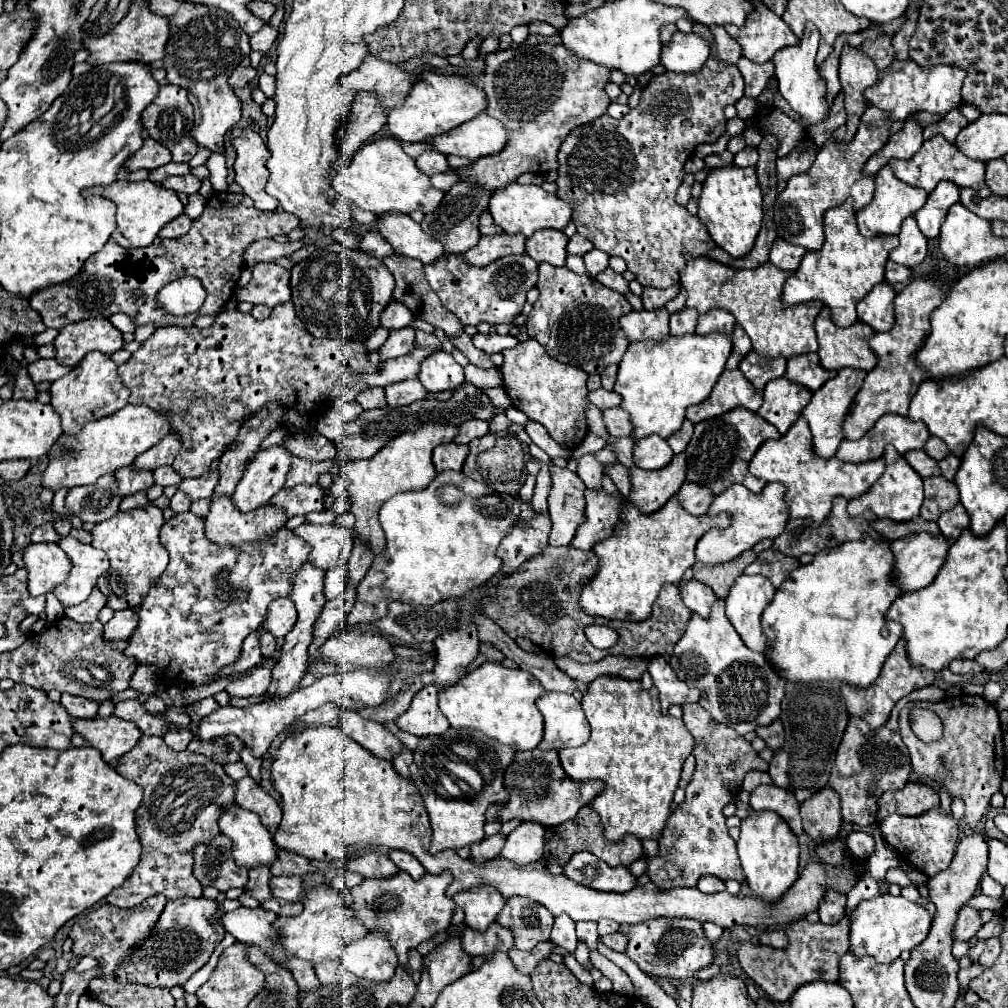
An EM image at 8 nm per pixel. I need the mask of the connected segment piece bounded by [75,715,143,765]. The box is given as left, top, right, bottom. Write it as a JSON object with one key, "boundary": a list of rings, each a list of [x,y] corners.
{"boundary":[[[115,715],[107,719],[75,719],[75,731],[83,735],[91,747],[99,749],[109,765],[115,765],[117,759],[129,753],[143,737],[137,725],[117,719]]]}

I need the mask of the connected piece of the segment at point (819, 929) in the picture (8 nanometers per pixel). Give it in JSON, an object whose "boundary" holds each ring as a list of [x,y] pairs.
{"boundary":[[[843,917],[837,925],[809,923],[807,919],[793,921],[787,929],[789,945],[785,949],[775,949],[767,945],[739,943],[737,957],[743,971],[777,1003],[787,1003],[797,987],[809,981],[835,983],[839,979],[841,955],[849,949],[849,919]]]}

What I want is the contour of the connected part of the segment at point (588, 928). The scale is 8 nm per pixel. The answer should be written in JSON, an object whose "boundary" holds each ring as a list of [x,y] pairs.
{"boundary":[[[579,921],[577,923],[577,937],[583,939],[589,945],[589,949],[595,949],[597,947],[597,939],[599,939],[597,923],[595,921]]]}

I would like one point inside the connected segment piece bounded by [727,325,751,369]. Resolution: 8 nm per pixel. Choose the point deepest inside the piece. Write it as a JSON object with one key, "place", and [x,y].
{"place":[741,343]}

